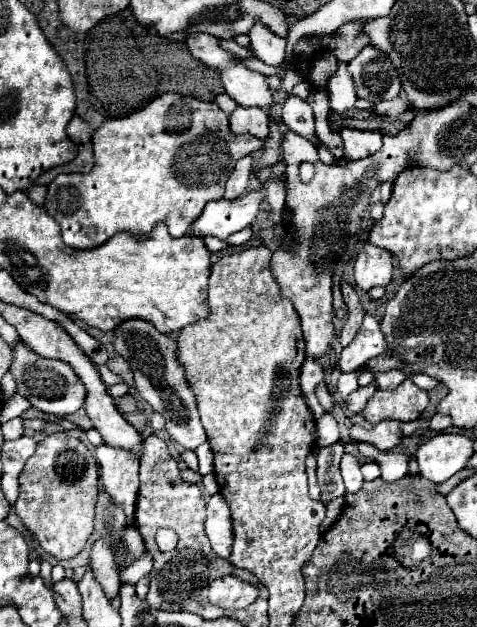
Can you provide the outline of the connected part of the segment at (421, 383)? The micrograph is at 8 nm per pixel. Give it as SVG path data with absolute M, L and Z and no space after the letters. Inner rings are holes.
M411 374L409 376L419 388L423 388L423 390L433 390L433 388L437 388L437 386L441 386L441 382L437 382L435 378L431 378L431 376L419 376L419 374Z

